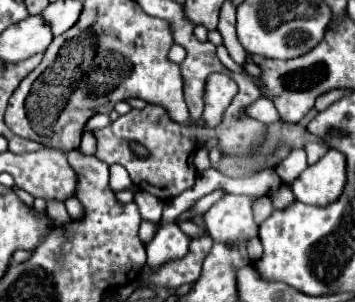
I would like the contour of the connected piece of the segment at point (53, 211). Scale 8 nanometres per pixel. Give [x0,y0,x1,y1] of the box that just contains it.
[46,200,68,226]

